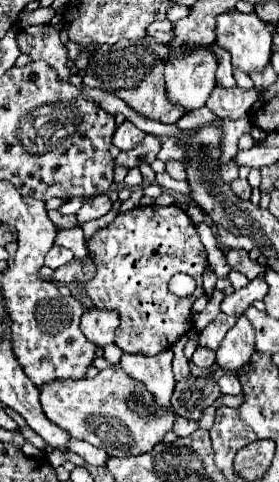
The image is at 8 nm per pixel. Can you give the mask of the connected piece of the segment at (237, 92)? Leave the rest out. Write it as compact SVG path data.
M239 87L233 89L213 89L207 107L221 119L241 119L249 113L249 109L253 107L253 103L257 101L259 93L255 89L251 91L243 91Z

